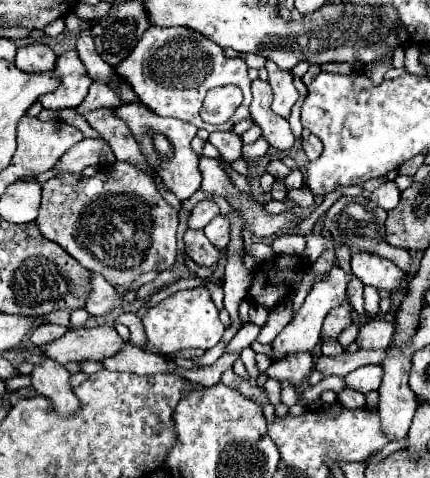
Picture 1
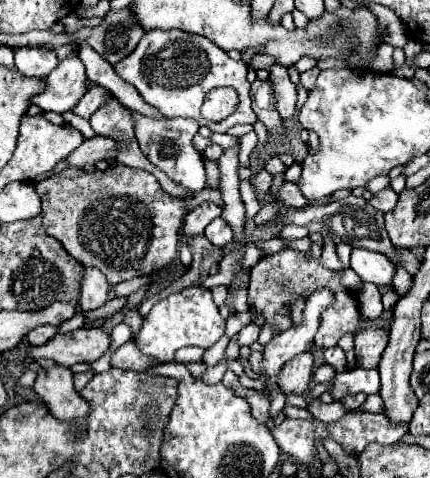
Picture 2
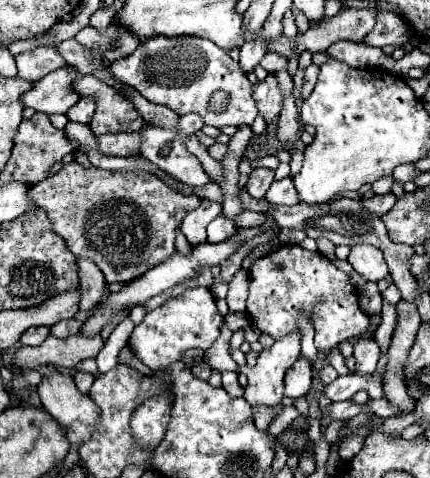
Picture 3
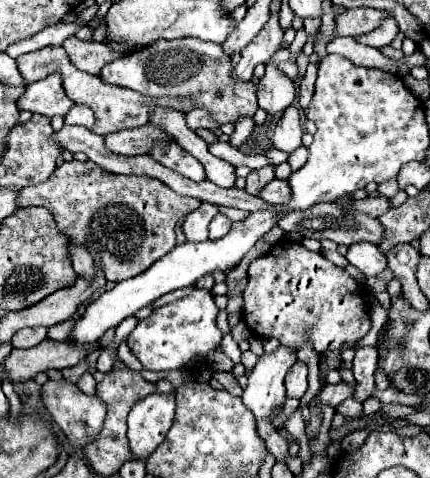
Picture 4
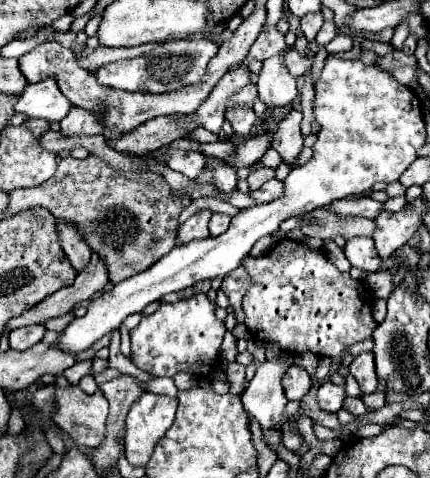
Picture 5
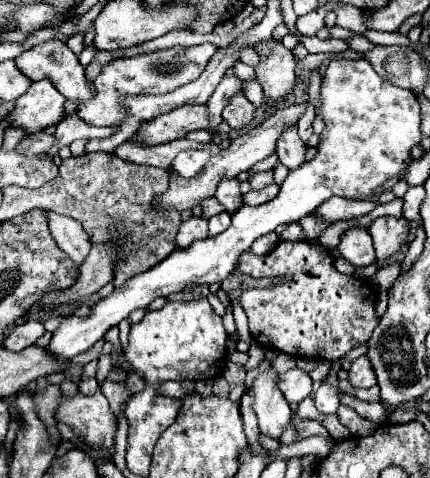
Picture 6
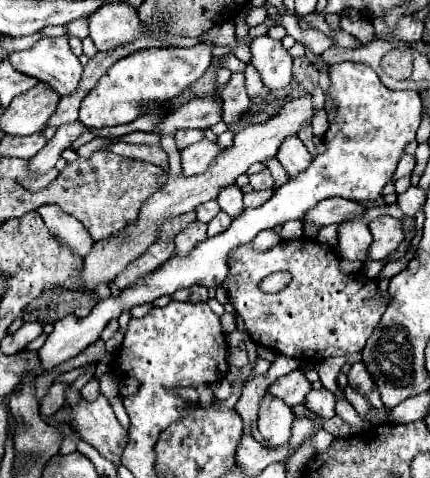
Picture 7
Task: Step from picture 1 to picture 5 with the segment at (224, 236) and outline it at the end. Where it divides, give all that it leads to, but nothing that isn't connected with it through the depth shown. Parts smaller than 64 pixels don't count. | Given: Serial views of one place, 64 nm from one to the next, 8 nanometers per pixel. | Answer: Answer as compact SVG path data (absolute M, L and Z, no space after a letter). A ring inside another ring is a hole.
M212 214L210 218L210 236L220 236L228 230L230 224L230 216L226 214Z

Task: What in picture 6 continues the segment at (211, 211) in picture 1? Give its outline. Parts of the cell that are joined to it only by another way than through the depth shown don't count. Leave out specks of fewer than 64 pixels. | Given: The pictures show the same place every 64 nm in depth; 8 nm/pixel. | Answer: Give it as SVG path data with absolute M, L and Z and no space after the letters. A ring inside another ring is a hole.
M194 216L180 226L176 244L178 248L188 248L194 240L202 240L202 238L208 238L208 222L200 216Z

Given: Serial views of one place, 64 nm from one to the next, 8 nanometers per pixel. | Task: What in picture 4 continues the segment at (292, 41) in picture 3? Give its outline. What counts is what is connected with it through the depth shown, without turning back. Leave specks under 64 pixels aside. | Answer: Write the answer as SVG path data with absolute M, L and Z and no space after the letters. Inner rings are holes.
M356 8L346 10L336 18L336 34L334 36L360 36L372 32L380 26L384 18L388 18L388 10L374 10L374 8Z

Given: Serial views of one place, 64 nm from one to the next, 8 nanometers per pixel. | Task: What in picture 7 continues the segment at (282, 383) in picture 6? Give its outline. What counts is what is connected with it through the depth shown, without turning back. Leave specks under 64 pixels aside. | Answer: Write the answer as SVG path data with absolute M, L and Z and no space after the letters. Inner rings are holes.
M294 370L282 378L278 378L270 388L268 394L274 398L284 400L290 408L296 404L304 402L304 396L312 390L310 382L304 378L304 374L300 370Z

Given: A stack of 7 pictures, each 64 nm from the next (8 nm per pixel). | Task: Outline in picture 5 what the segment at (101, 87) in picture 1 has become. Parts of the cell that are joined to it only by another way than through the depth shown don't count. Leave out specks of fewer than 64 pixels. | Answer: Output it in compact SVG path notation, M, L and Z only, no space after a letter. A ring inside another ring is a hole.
M72 106L68 116L60 120L60 134L76 138L76 136L98 136L104 132L104 126L90 116L88 110Z

